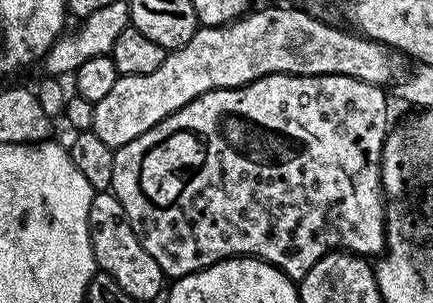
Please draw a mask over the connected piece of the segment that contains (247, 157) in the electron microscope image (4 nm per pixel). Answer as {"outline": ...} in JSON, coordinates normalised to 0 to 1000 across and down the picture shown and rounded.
{"outline":[[[667,241],[614,248],[575,281],[547,294],[497,294],[402,366],[374,406],[365,406],[346,432],[319,446],[300,472],[263,502],[263,591],[256,637],[282,670],[282,696],[291,696],[291,723],[300,749],[321,776],[328,815],[356,842],[365,881],[381,917],[413,921],[453,901],[506,861],[524,861],[531,848],[596,848],[649,888],[677,927],[700,921],[716,881],[734,868],[758,835],[801,828],[824,842],[850,835],[885,838],[887,805],[887,607],[878,601],[878,528],[887,508],[887,462],[898,446],[896,327],[898,310],[873,281],[857,281],[836,261],[818,261],[799,248],[734,248],[732,254],[691,254]]]}

